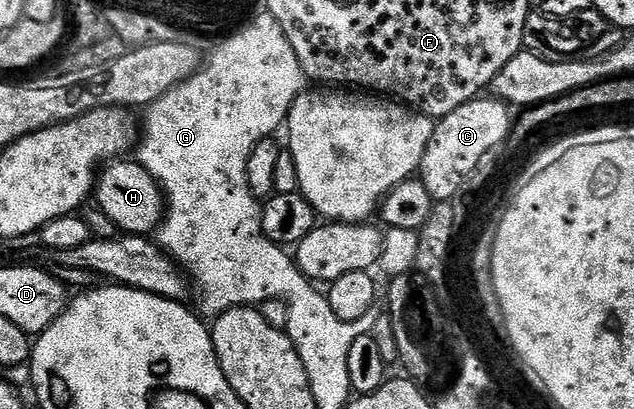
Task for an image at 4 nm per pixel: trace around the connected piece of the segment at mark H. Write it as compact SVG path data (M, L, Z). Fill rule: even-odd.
M120 157L114 161L108 162L106 166L100 170L97 176L97 182L93 188L93 199L98 210L105 213L105 217L109 217L109 221L113 221L113 225L117 225L120 232L129 235L146 235L150 236L152 232L158 228L165 210L165 200L163 192L159 190L159 182L144 169L138 161L132 161L130 158Z

